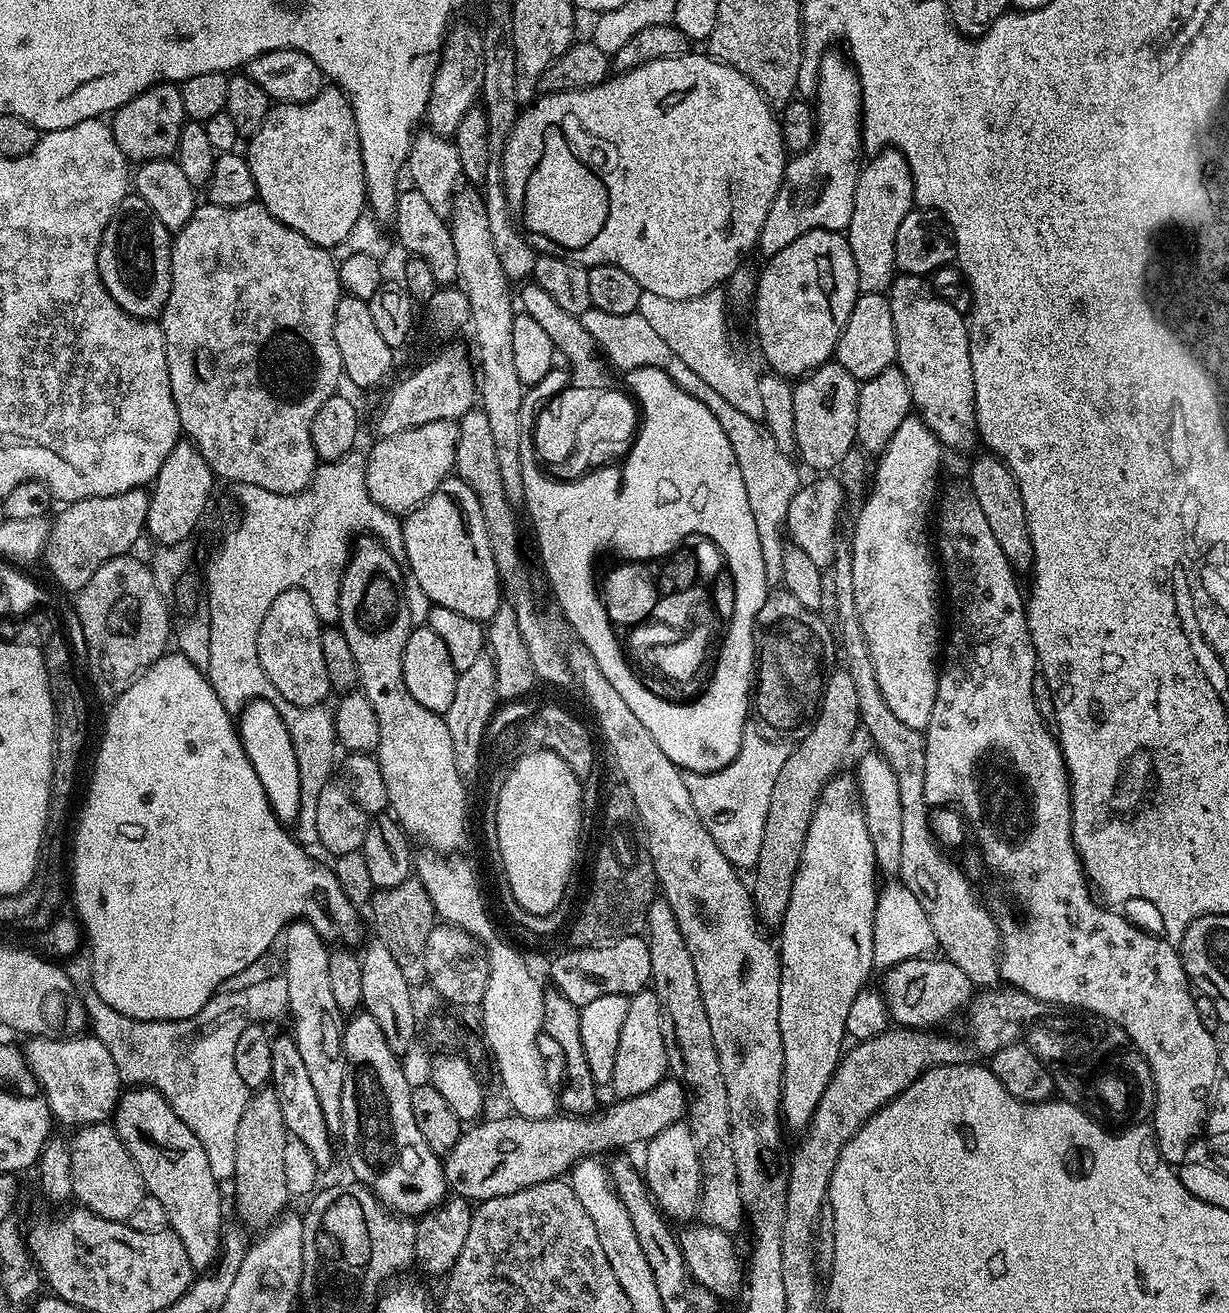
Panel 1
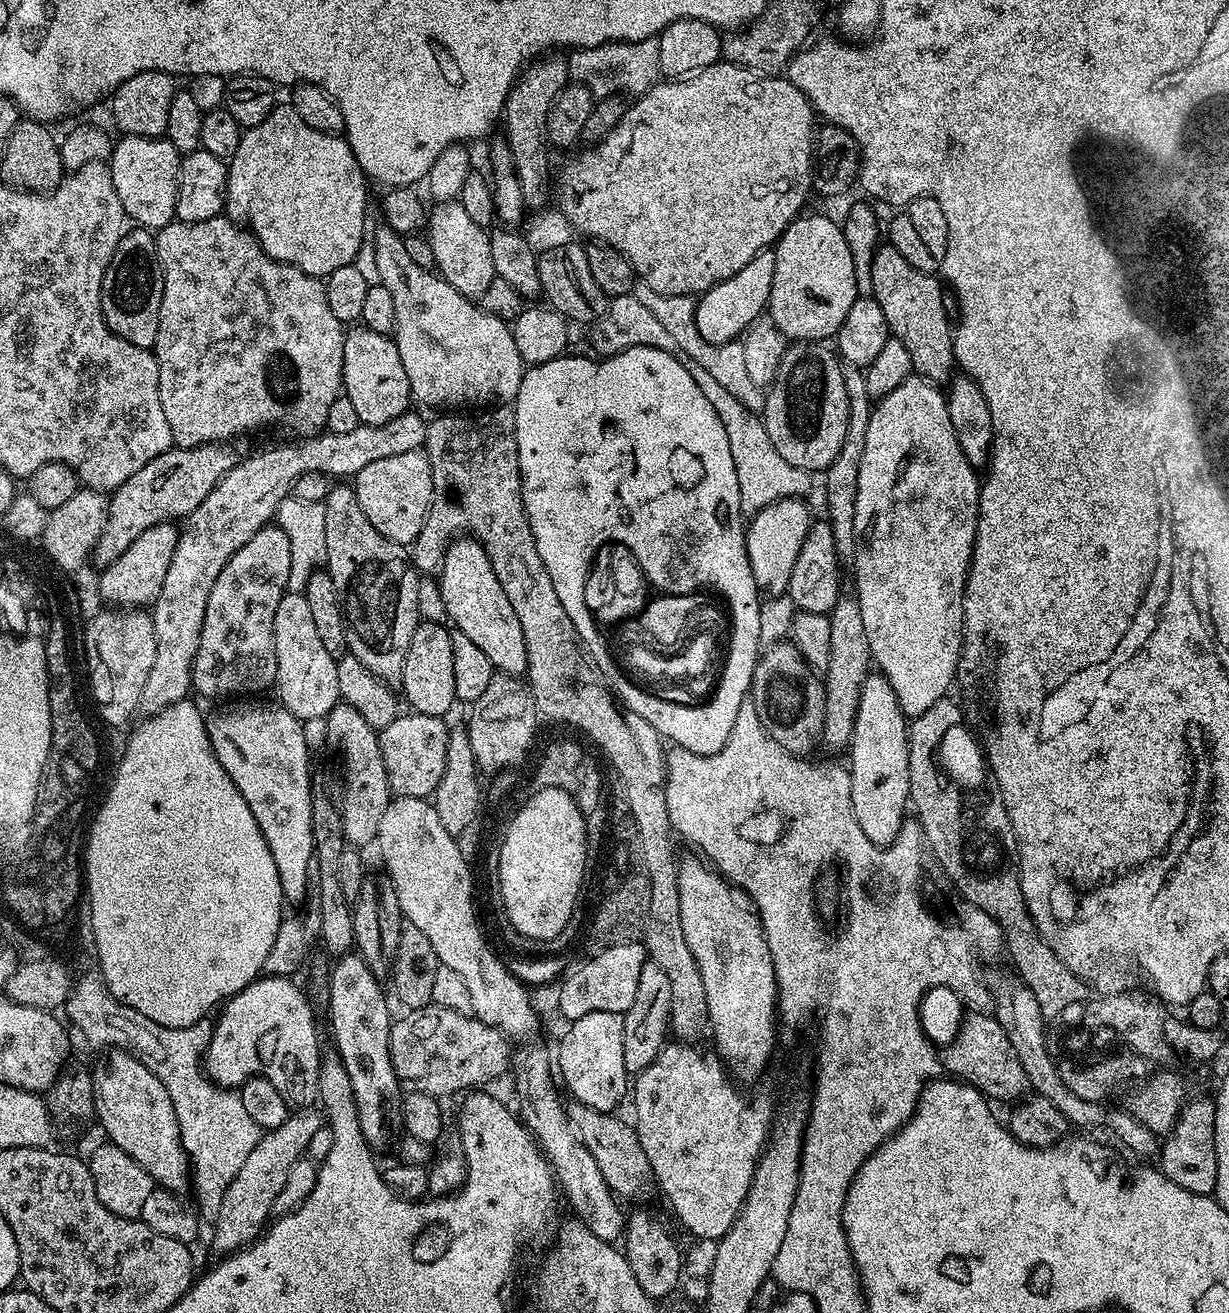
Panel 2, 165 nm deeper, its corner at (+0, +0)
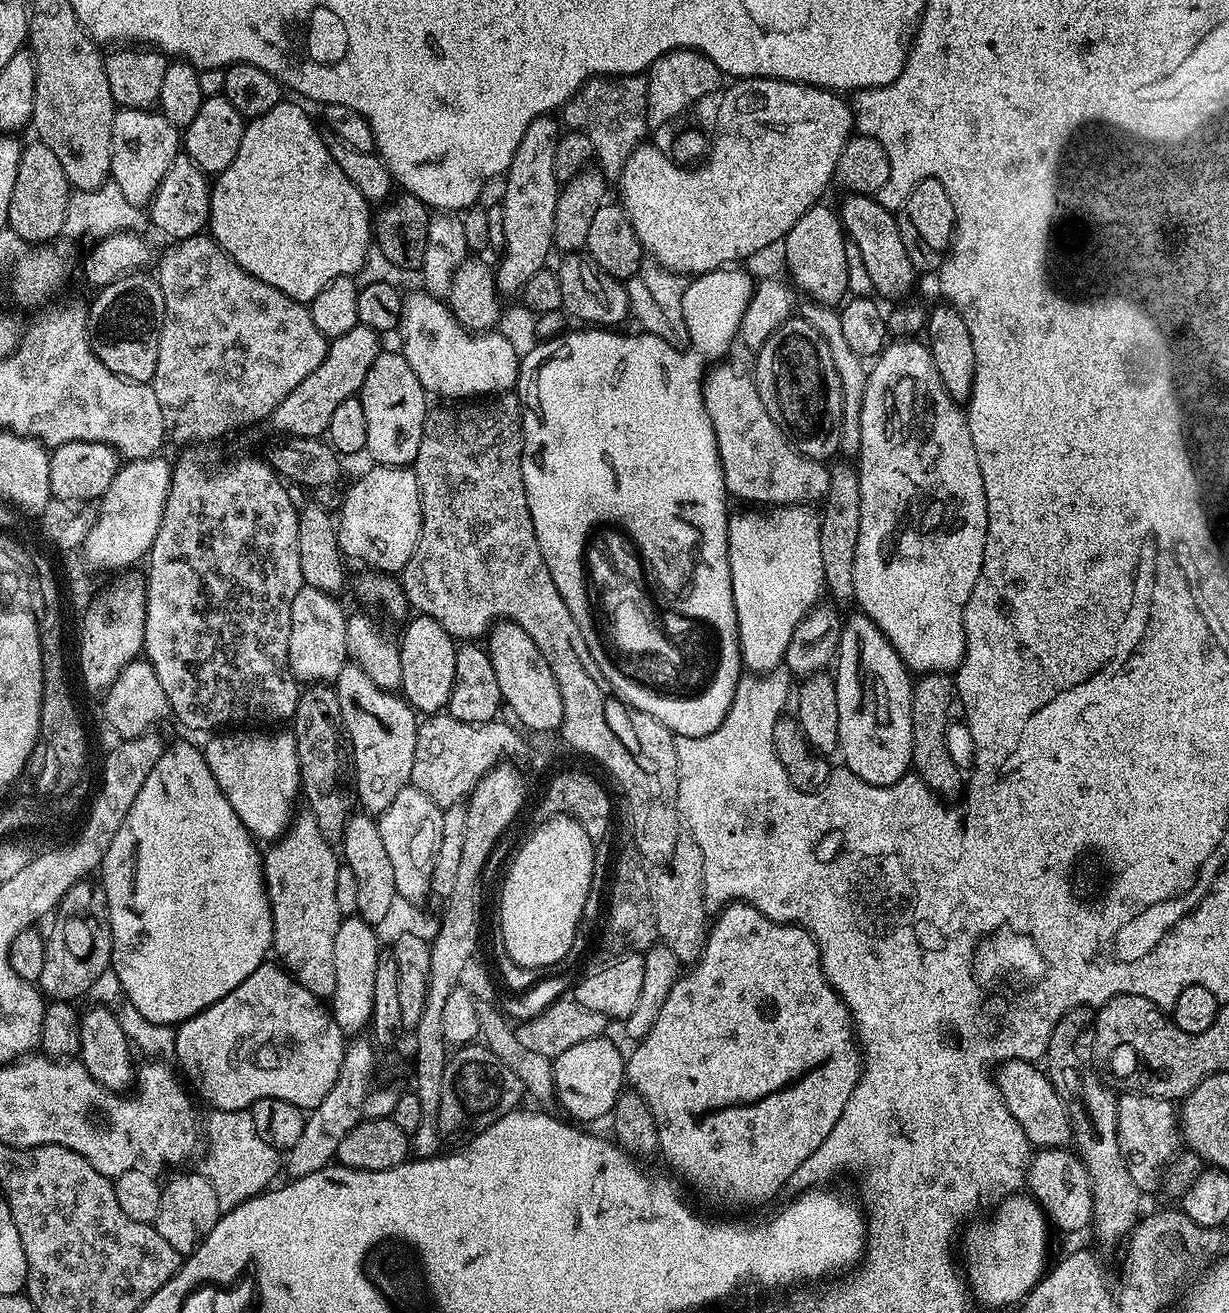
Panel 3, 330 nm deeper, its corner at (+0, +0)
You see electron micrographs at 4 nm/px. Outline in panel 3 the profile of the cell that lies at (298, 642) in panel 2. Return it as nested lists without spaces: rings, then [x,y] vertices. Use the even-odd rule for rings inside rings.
[[[302,587],[290,606],[290,646],[288,665],[300,682],[334,682],[349,663],[346,650],[348,616],[337,597],[322,590]]]

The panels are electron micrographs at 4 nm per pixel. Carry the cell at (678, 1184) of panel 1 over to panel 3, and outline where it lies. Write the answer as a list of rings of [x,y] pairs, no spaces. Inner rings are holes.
[[[733,902],[719,909],[717,916],[720,917],[711,921],[702,954],[674,982],[674,990],[666,994],[666,1006],[662,1006],[662,1014],[658,1014],[654,1030],[633,1047],[636,1049],[632,1053],[627,1053],[626,1080],[631,1091],[638,1093],[653,1112],[657,1123],[658,1152],[668,1159],[673,1168],[671,1171],[687,1187],[689,1184],[698,1195],[708,1200],[717,1200],[728,1208],[752,1208],[785,1191],[790,1174],[794,1174],[794,1170],[798,1170],[798,1166],[802,1166],[802,1162],[822,1146],[830,1130],[834,1130],[838,1118],[842,1118],[842,1110],[846,1110],[846,1102],[850,1102],[850,1094],[854,1094],[854,1086],[858,1086],[860,1081],[862,1053],[854,1035],[852,1016],[842,997],[830,986],[820,965],[820,947],[805,928],[798,924],[780,924],[743,902]]]

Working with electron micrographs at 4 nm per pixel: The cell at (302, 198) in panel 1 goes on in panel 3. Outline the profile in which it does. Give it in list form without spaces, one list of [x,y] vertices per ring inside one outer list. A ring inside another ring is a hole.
[[[281,102],[274,106],[274,110],[266,110],[266,114],[251,117],[245,123],[242,146],[238,146],[238,154],[234,154],[234,162],[230,162],[230,166],[226,166],[226,170],[217,175],[212,184],[208,228],[212,239],[216,241],[216,245],[239,268],[246,270],[252,276],[257,276],[262,282],[282,290],[282,294],[294,298],[299,304],[308,304],[330,282],[343,276],[355,277],[359,268],[363,266],[370,241],[373,239],[373,221],[370,219],[370,212],[368,216],[368,211],[370,211],[368,201],[360,193],[358,186],[354,186],[354,182],[350,182],[350,178],[346,178],[346,174],[342,174],[338,162],[334,162],[334,158],[330,154],[325,137],[323,135],[320,137],[320,132],[312,125],[311,118],[298,105]]]

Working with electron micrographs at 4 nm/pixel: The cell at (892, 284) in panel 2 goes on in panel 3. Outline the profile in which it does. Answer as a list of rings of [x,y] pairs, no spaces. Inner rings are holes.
[[[851,194],[843,197],[845,200],[838,207],[838,215],[844,226],[847,239],[858,246],[862,254],[862,262],[870,273],[870,282],[877,293],[881,292],[891,302],[900,302],[916,284],[918,269],[912,265],[906,254],[906,246],[902,246],[900,226],[897,217],[891,216],[884,209],[885,205],[872,196],[854,196]]]

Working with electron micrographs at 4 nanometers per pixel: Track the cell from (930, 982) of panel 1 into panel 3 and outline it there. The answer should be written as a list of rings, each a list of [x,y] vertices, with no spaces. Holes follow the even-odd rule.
[[[1009,1060],[998,1072],[998,1083],[1010,1114],[1014,1114],[1016,1121],[1022,1126],[1024,1139],[1029,1145],[1036,1144],[1037,1149],[1062,1148],[1072,1140],[1072,1119],[1068,1116],[1068,1106],[1060,1097],[1060,1092],[1049,1082],[1043,1071],[1036,1069],[1037,1065],[1030,1060]]]

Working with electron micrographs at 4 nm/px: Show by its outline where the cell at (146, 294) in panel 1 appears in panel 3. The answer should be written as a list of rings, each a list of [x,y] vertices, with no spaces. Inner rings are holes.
[[[144,270],[128,272],[110,282],[95,293],[88,309],[88,341],[94,354],[114,374],[125,376],[127,380],[137,380],[139,384],[149,383],[158,366],[158,338],[160,328],[164,325],[164,295],[160,289],[160,281],[155,275],[147,276]]]

